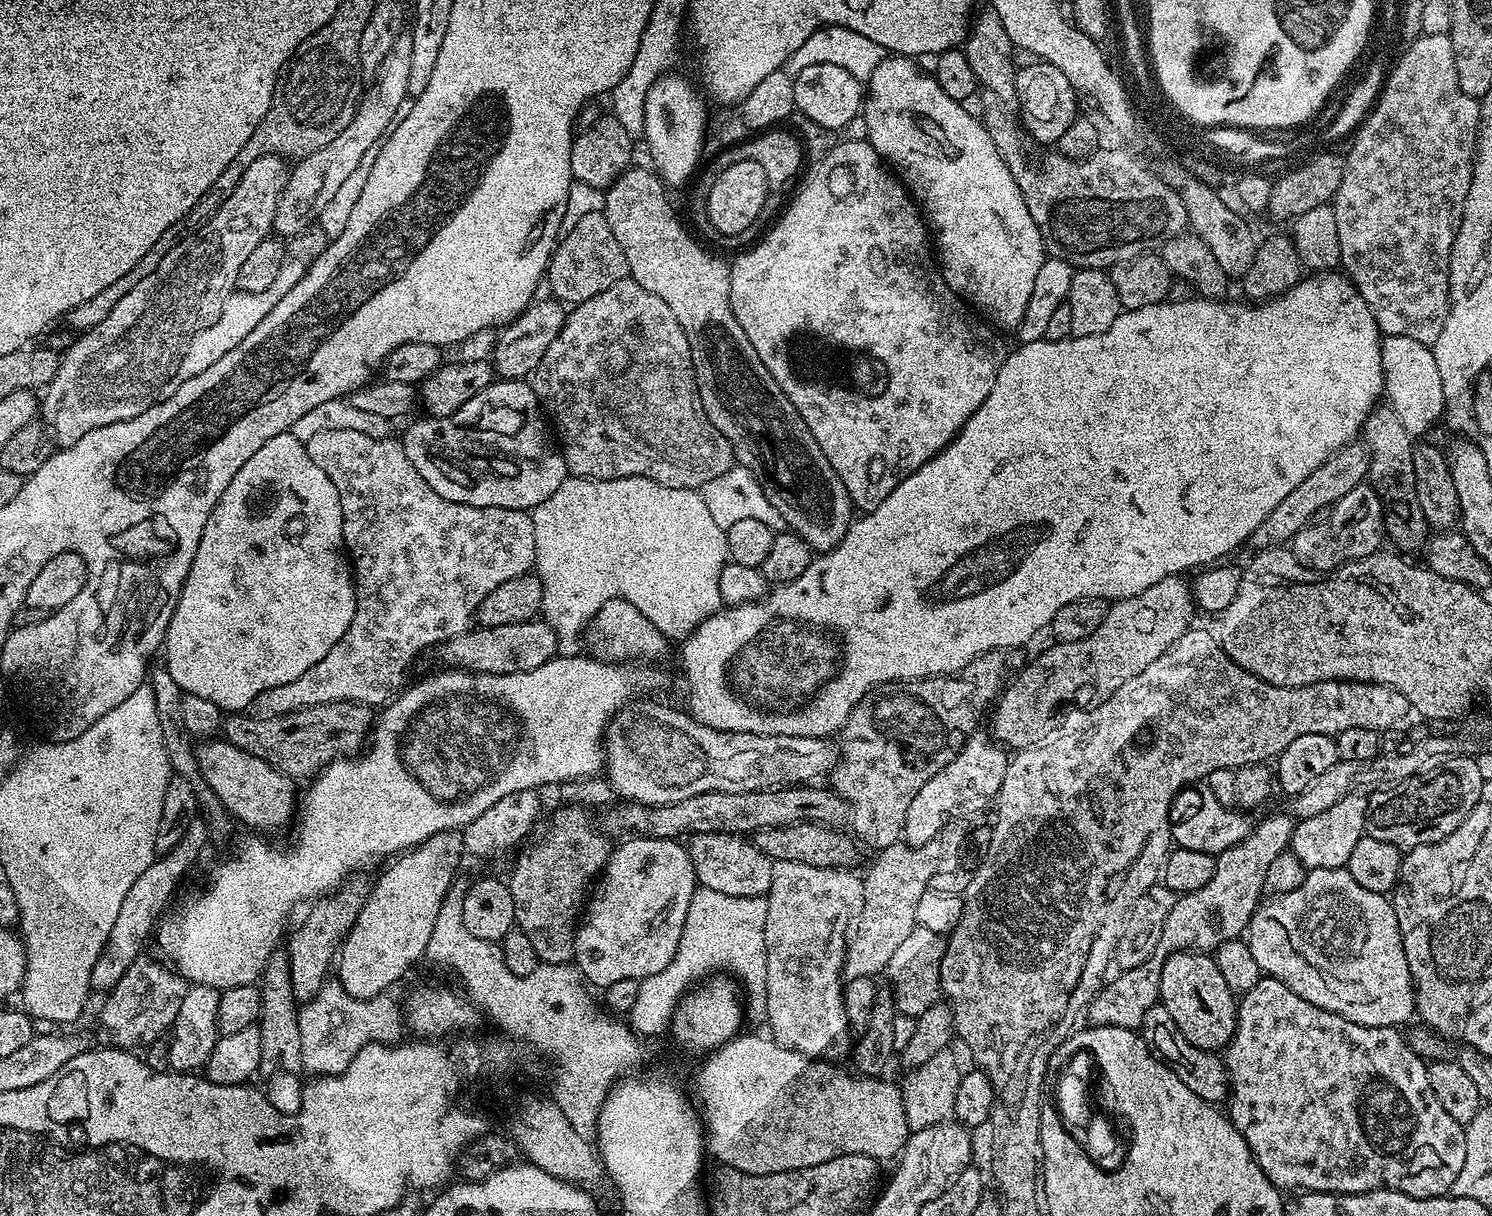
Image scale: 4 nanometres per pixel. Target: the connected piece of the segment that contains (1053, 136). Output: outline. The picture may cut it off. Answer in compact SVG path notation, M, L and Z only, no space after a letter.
M1043 62L1028 63L1032 64L1026 65L1025 68L1024 65L1017 67L1016 70L1016 104L1018 109L1020 108L1018 120L1033 141L1036 139L1040 144L1052 146L1058 138L1062 138L1062 134L1066 134L1066 130L1078 118L1078 93L1070 78L1066 78L1066 74L1058 70L1058 66Z

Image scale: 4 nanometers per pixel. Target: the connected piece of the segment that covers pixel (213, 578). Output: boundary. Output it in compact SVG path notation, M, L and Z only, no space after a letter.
M289 430L278 434L278 438L270 438L266 446L254 453L248 461L230 478L230 486L222 490L222 498L210 510L210 518L206 518L206 530L202 530L202 538L198 542L198 554L194 554L194 562L190 562L190 574L186 574L186 582L180 591L178 602L174 606L174 614L168 623L168 633L164 635L162 645L163 663L166 665L170 678L180 684L180 691L184 694L198 694L198 698L210 698L229 713L239 713L241 710L251 709L252 703L262 690L277 688L283 684L294 682L310 670L310 666L318 666L330 650L346 634L350 622L354 618L356 609L356 585L354 573L345 556L344 531L342 530L342 502L334 482L310 458L308 445L303 440L294 438Z

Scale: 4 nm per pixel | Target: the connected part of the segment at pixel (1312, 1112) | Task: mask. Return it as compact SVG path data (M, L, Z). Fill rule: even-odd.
M1264 976L1258 982L1258 986L1254 986L1254 990L1239 997L1236 1009L1236 1032L1226 1049L1226 1071L1230 1077L1230 1099L1226 1104L1226 1115L1232 1121L1232 1125L1240 1131L1242 1138L1246 1138L1252 1156L1276 1189L1296 1188L1295 1190L1305 1192L1351 1194L1373 1192L1375 1188L1389 1188L1414 1198L1434 1198L1451 1193L1454 1178L1458 1178L1458 1174L1462 1174L1462 1166L1468 1164L1465 1125L1454 1122L1454 1118L1450 1118L1450 1114L1442 1110L1438 1098L1434 1098L1434 1090L1430 1090L1428 1064L1411 1049L1407 1039L1398 1033L1396 1028L1362 1026L1330 1010L1322 1010L1306 1002L1306 998L1294 994L1294 990L1290 990L1272 976Z

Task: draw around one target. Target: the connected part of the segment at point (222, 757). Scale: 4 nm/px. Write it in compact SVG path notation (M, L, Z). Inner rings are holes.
M208 738L201 744L204 745L196 748L200 776L237 821L240 819L248 830L260 834L269 834L275 828L293 823L298 808L298 792L296 796L297 785L291 777L268 765L262 758L232 745L225 738Z

